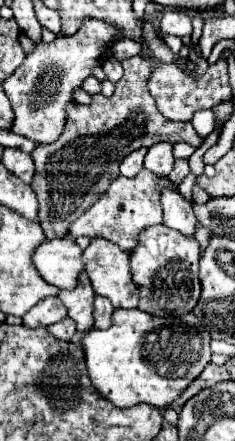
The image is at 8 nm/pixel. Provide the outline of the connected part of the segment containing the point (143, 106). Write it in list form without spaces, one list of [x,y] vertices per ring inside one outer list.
[[[132,56],[122,60],[124,76],[116,82],[112,96],[92,94],[90,104],[70,102],[66,106],[66,128],[60,138],[52,144],[38,144],[32,152],[36,172],[32,188],[40,202],[38,220],[44,228],[46,238],[60,238],[68,232],[70,222],[86,212],[96,202],[96,196],[102,196],[108,190],[108,184],[120,174],[120,162],[134,150],[154,146],[156,142],[178,142],[184,140],[192,146],[200,146],[202,138],[196,134],[190,122],[172,122],[160,116],[148,88],[146,78],[150,64]]]

